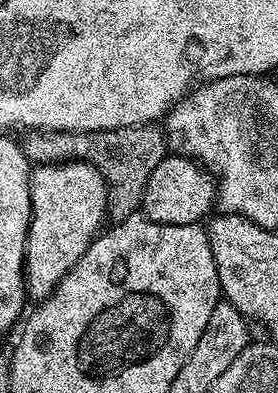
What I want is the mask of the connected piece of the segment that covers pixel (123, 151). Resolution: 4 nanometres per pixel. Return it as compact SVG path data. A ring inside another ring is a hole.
M158 126L122 127L116 131L32 131L21 146L32 164L92 163L107 183L107 214L112 220L130 219L140 210L149 173L161 165L169 148Z

